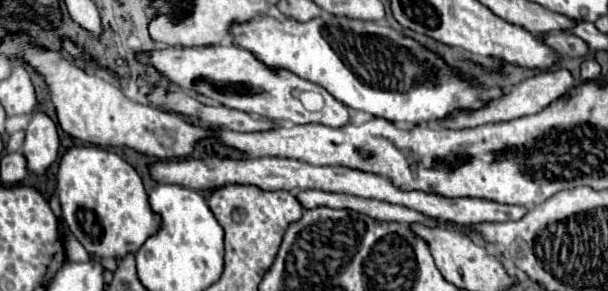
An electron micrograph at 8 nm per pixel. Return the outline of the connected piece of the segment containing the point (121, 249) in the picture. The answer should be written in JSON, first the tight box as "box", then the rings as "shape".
{"box":[57,146,161,260],"shape":[[[73,146],[63,154],[57,176],[63,220],[91,256],[121,260],[159,232],[161,222],[149,206],[145,186],[121,156],[95,146]]]}

